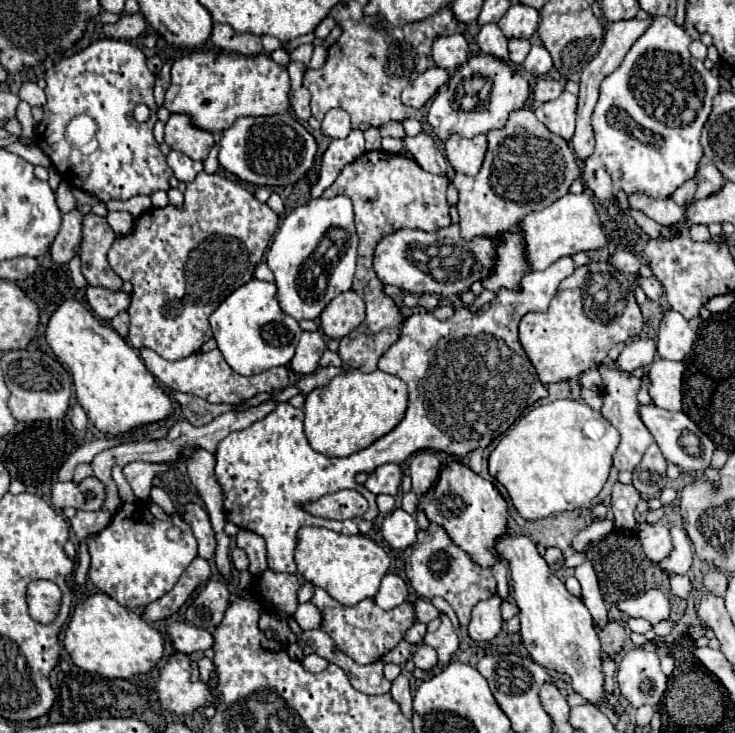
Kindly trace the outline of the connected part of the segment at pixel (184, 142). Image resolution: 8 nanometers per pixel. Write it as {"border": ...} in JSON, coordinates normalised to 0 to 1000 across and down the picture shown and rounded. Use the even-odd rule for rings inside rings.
{"border":[[[233,156],[224,169],[224,194],[233,205],[249,207],[263,218],[279,218],[287,199],[293,196],[290,183],[265,175],[252,156]]]}

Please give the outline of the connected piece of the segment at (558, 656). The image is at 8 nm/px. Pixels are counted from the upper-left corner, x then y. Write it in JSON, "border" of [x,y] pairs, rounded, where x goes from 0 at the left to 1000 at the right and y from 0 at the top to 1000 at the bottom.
{"border":[[[687,729],[676,739],[676,750],[682,761],[687,761],[695,772],[701,808],[698,813],[709,840],[709,868],[722,898],[741,911],[774,920],[777,939],[804,960],[818,960],[818,955],[826,952],[837,971],[848,971],[850,955],[845,955],[837,947],[823,950],[815,892],[818,881],[807,857],[807,843],[796,829],[793,819],[771,808],[769,797],[747,778],[747,769],[739,764],[739,759],[733,759],[731,745],[717,731]]]}

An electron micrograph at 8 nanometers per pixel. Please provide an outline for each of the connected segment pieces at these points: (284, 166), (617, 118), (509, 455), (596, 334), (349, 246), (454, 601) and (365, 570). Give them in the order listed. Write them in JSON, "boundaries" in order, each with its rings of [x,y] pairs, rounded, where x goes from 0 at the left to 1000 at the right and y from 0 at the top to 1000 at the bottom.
{"boundaries":[[[[396,156],[322,161],[298,194],[298,224],[314,237],[350,254],[399,254],[418,240],[429,221],[431,194]]],[[[888,22],[888,27],[886,27],[883,38],[878,41],[878,46],[875,46],[875,49],[859,63],[859,68],[853,71],[848,87],[845,87],[837,98],[831,98],[831,101],[818,112],[815,139],[812,139],[812,145],[810,145],[810,150],[807,150],[807,164],[804,164],[812,196],[810,196],[807,213],[804,213],[804,216],[796,221],[796,226],[793,226],[793,246],[796,246],[799,256],[807,262],[807,270],[810,270],[820,284],[834,281],[834,273],[837,273],[837,270],[831,270],[831,267],[837,267],[842,259],[848,259],[850,265],[872,262],[872,265],[880,265],[880,267],[886,267],[886,270],[913,270],[916,262],[918,262],[927,251],[932,251],[935,246],[940,246],[940,243],[946,240],[948,226],[951,226],[951,221],[954,221],[954,216],[956,216],[956,202],[954,202],[954,196],[951,196],[954,175],[956,175],[956,169],[962,166],[962,158],[965,158],[965,153],[967,153],[967,139],[970,139],[973,128],[978,126],[978,109],[976,109],[976,104],[973,104],[967,95],[962,95],[962,93],[956,90],[954,82],[946,82],[946,79],[937,74],[937,60],[940,60],[940,49],[937,49],[927,35],[921,35],[913,25],[907,25],[907,22]]],[[[785,546],[733,551],[706,570],[665,619],[665,647],[687,663],[714,709],[736,709],[755,698],[801,688],[823,663],[842,589],[804,554]]],[[[801,357],[796,363],[782,366],[777,377],[763,382],[758,401],[750,409],[750,417],[741,428],[714,428],[706,442],[706,464],[728,499],[733,518],[744,527],[763,518],[777,518],[793,510],[801,502],[810,502],[818,497],[826,486],[826,480],[842,469],[853,467],[853,461],[861,461],[875,447],[875,431],[869,423],[869,415],[861,401],[856,401],[856,385],[848,374],[842,379],[829,379],[829,357]]],[[[472,267],[429,270],[401,284],[380,308],[363,344],[363,363],[374,374],[374,407],[382,423],[401,437],[431,437],[456,404],[478,393],[483,355],[486,317]]],[[[584,715],[581,723],[570,723],[565,742],[559,742],[551,756],[559,769],[559,778],[551,778],[551,780],[554,780],[554,789],[562,799],[562,805],[576,816],[600,813],[603,819],[608,819],[614,824],[614,829],[619,832],[627,854],[638,851],[641,832],[649,821],[663,819],[673,810],[673,789],[671,789],[668,775],[649,772],[638,761],[638,756],[630,753],[611,734],[605,720],[600,720],[597,715]]],[[[412,720],[407,726],[401,769],[404,780],[426,799],[439,802],[467,827],[480,827],[497,816],[510,816],[518,789],[532,772],[532,761],[513,739],[494,729],[472,731],[445,720]]]]}

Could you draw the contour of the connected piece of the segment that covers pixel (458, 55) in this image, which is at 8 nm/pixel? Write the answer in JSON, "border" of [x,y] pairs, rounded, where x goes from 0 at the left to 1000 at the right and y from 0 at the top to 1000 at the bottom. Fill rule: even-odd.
{"border":[[[630,46],[595,52],[589,60],[589,82],[597,93],[619,95],[635,82],[635,74],[638,74],[638,63]]]}

